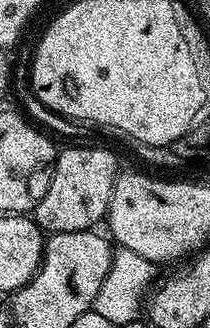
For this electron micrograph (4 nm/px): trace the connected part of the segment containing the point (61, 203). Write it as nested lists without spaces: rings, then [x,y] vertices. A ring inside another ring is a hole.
[[[67,148],[58,153],[50,169],[51,181],[47,184],[47,193],[38,197],[33,208],[33,219],[44,233],[86,232],[94,229],[95,224],[107,215],[109,198],[113,194],[115,177],[119,175],[121,165],[107,148]]]

